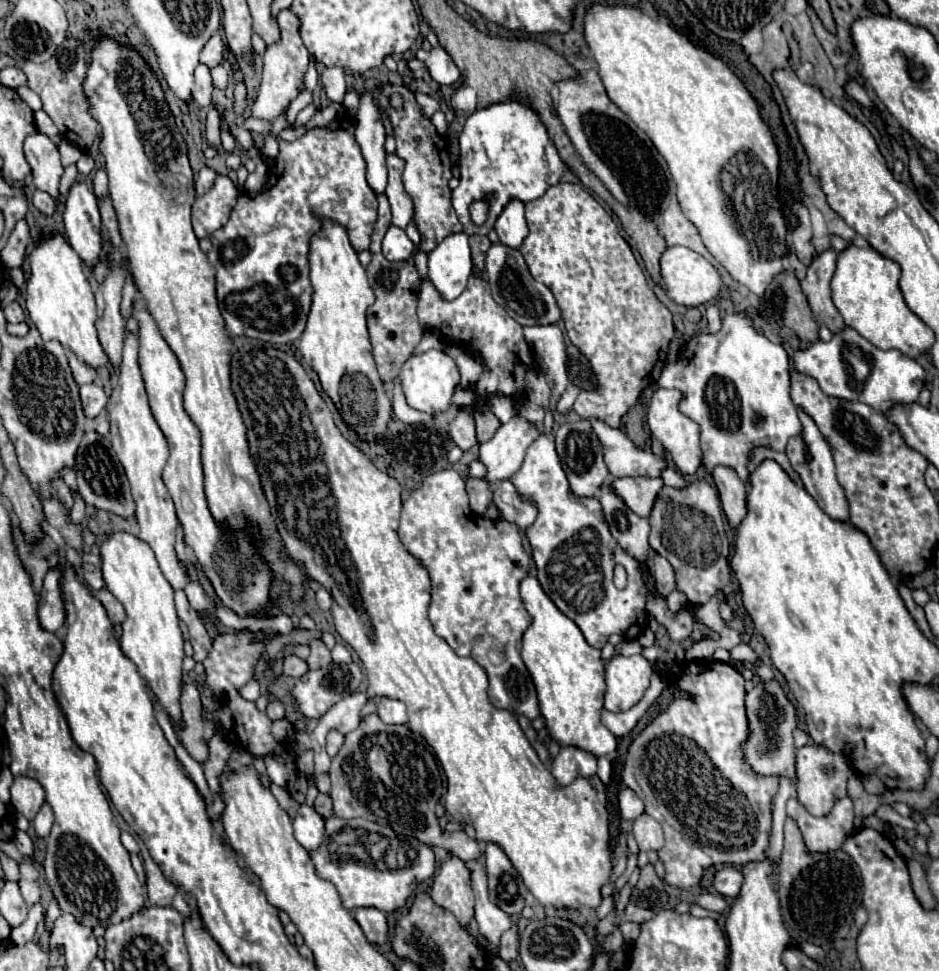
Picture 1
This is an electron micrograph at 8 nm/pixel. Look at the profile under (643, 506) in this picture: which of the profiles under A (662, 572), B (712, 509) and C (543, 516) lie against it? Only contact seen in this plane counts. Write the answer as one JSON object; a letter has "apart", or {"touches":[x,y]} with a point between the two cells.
{"A":"apart","B":{"touches":[655,501]},"C":"apart"}

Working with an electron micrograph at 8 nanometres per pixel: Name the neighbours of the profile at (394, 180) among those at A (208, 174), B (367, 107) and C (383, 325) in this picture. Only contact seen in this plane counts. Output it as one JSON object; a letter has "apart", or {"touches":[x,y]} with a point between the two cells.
{"A":"apart","B":{"touches":[386,172]},"C":{"touches":[390,207]}}

